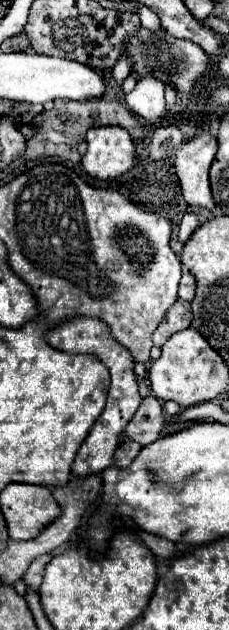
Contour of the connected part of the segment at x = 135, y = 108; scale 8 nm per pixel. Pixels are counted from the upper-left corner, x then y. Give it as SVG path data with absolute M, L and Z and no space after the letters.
M145 76L145 80L137 82L137 86L125 96L127 108L143 120L159 122L165 118L165 98L163 98L163 84Z

